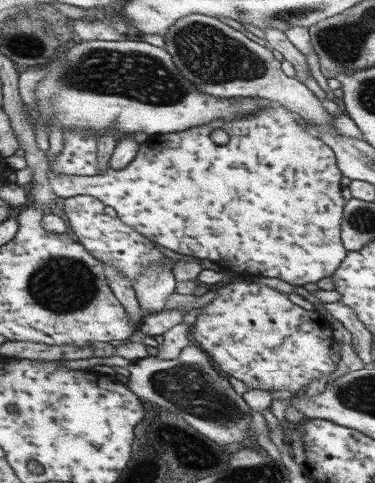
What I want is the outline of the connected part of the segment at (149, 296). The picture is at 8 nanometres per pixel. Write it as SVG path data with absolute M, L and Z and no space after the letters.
M154 264L138 280L134 288L145 311L155 315L165 311L171 297L177 292L177 280L173 266Z

